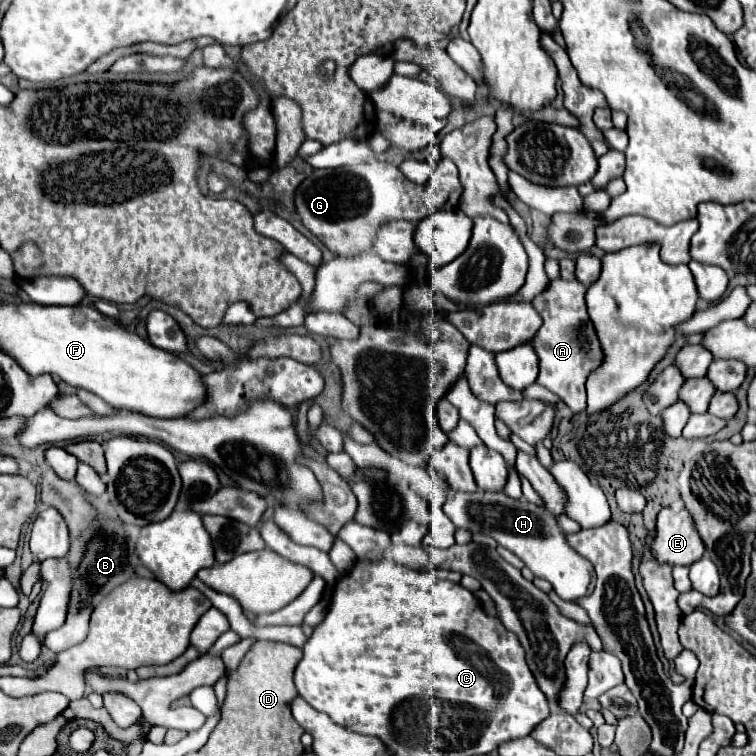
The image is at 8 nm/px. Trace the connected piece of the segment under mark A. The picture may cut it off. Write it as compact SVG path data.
M550 280L550 284L532 300L536 312L542 318L542 326L534 338L530 338L530 346L534 348L538 356L538 384L546 390L558 394L564 402L568 402L568 390L586 390L586 380L590 372L602 366L604 352L600 346L600 340L596 336L596 330L588 318L586 304L584 304L584 292L586 288L572 280Z

